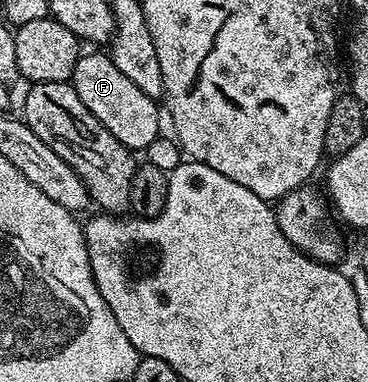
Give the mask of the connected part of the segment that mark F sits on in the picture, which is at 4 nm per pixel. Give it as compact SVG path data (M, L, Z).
M84 52L77 59L77 67L73 67L70 85L77 91L77 95L81 95L81 103L85 103L85 107L89 107L89 111L93 111L96 119L111 132L113 139L120 141L129 150L146 151L149 143L153 143L153 139L157 139L161 135L161 129L159 129L159 113L161 117L161 109L160 106L159 109L155 106L158 105L156 98L145 95L145 91L141 91L141 87L136 87L121 72L121 67L117 67L117 63L111 61L110 56L106 52L91 52L95 53Z

